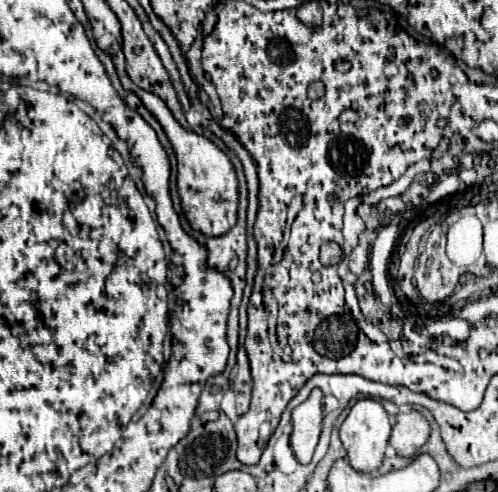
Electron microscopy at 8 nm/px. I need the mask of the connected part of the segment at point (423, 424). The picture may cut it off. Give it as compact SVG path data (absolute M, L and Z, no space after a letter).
M410 410L406 414L396 416L396 424L392 426L390 444L394 446L398 456L412 458L424 446L428 436L430 436L428 420L418 410Z

